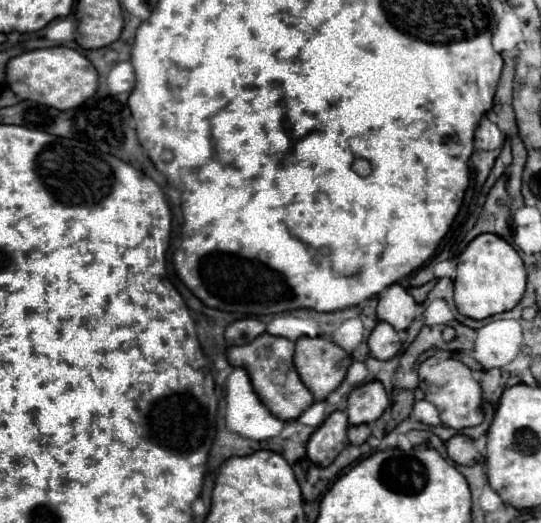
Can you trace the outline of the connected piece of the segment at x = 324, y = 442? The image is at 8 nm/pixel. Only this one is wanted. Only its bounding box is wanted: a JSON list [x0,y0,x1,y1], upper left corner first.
[306,411,348,467]

